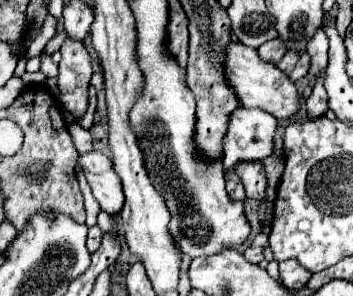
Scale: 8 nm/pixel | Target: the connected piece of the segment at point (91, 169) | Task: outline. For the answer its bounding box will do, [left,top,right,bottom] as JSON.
[77,151,125,213]

